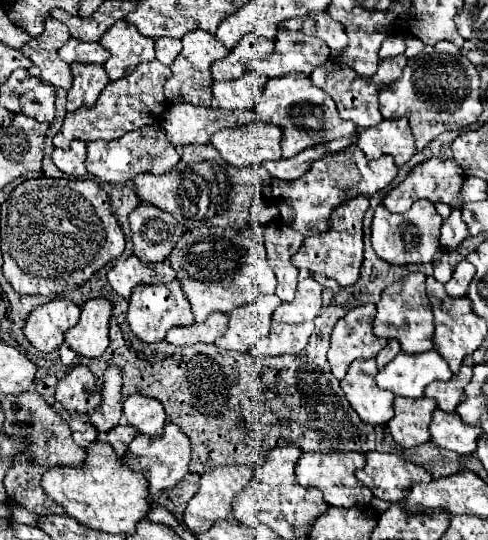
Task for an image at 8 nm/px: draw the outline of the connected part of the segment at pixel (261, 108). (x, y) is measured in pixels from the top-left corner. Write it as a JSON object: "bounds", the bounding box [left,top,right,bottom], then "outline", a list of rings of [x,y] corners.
{"bounds":[257,72,357,158],"outline":[[[301,72],[269,80],[261,102],[257,104],[257,116],[261,122],[275,124],[283,130],[283,158],[291,158],[315,144],[331,142],[337,138],[349,138],[357,132],[355,124],[349,124],[349,120],[341,120],[335,102],[321,88],[317,88],[309,76],[301,76]]]}

